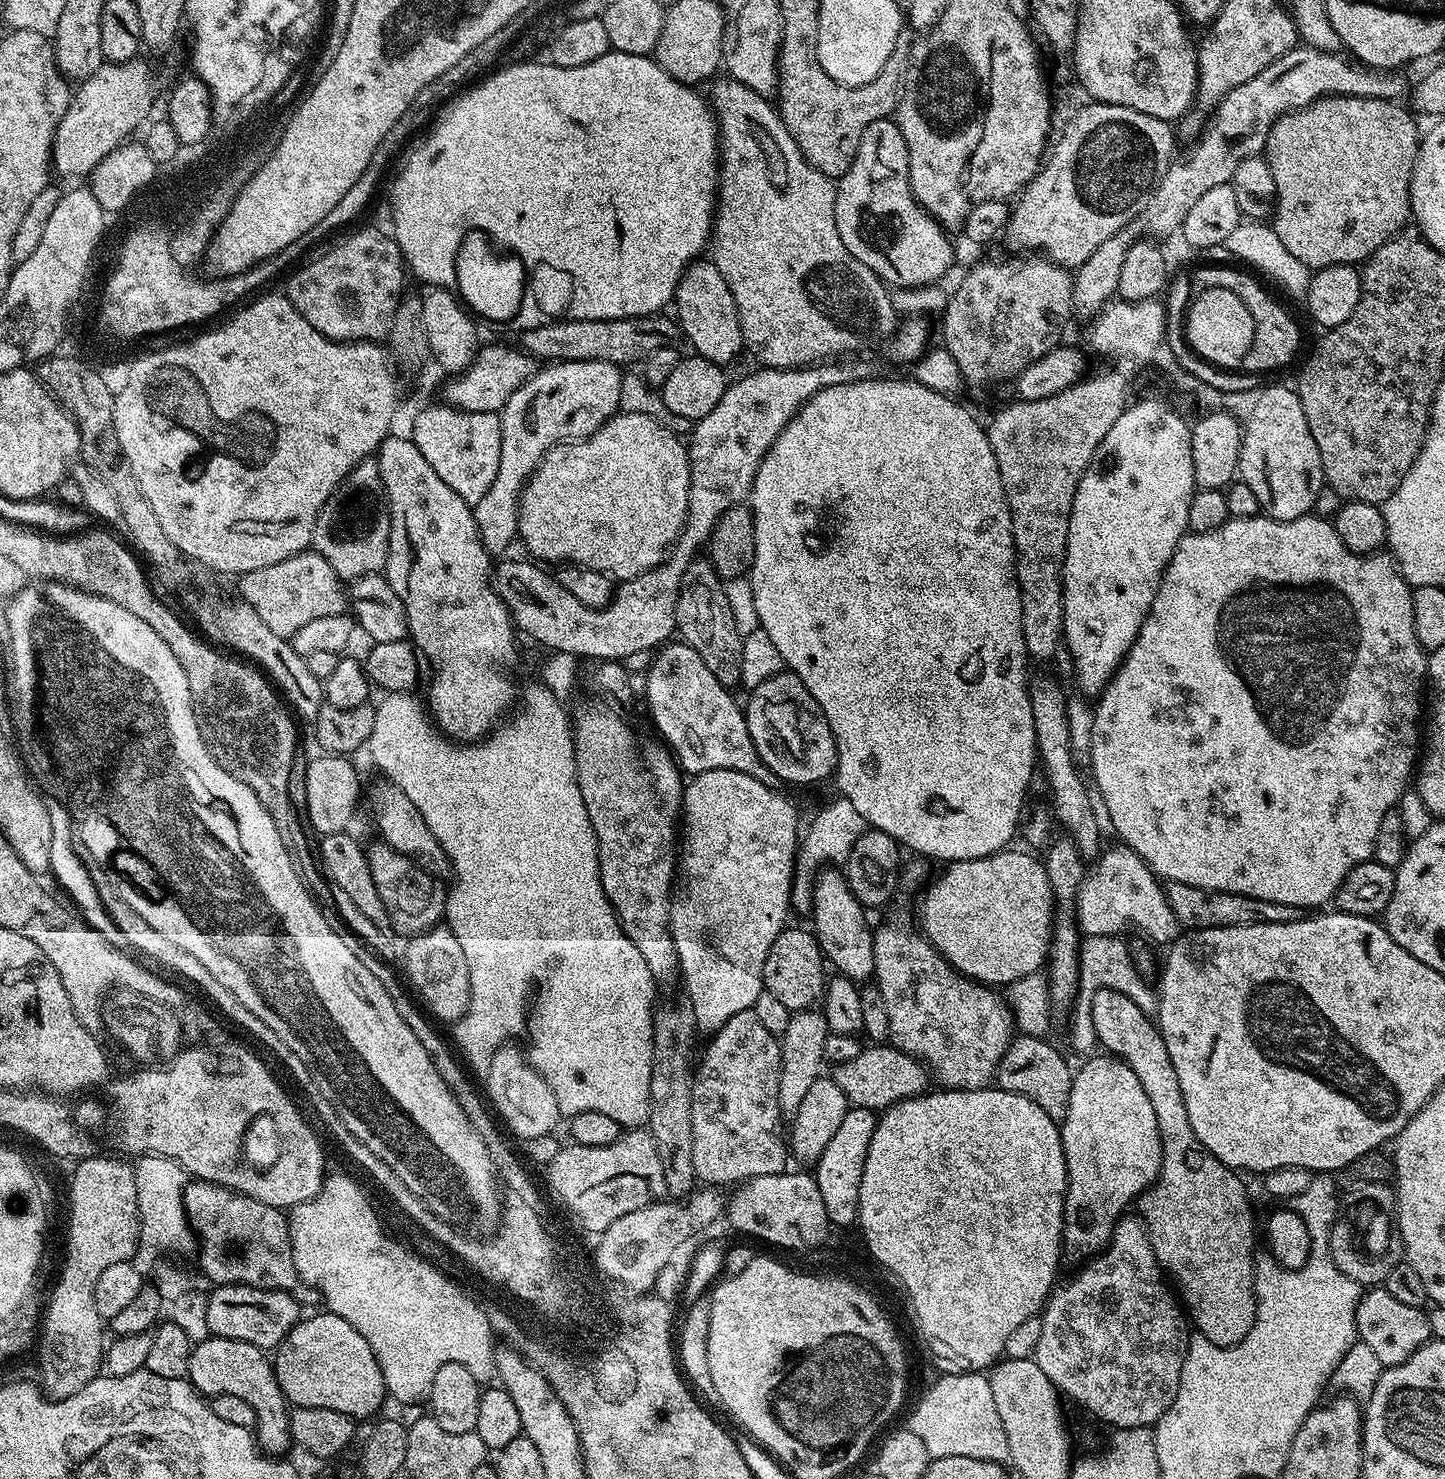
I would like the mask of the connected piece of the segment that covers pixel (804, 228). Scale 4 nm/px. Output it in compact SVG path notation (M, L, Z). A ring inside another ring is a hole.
M731 78L717 79L711 85L710 107L716 113L720 130L720 163L718 165L718 199L716 215L712 221L712 239L710 241L710 259L716 269L726 278L726 286L730 286L730 294L734 294L734 302L738 306L738 318L742 326L744 348L757 361L757 365L765 368L803 368L817 362L827 361L829 358L840 358L845 354L856 354L859 348L868 348L871 344L879 345L887 341L888 337L898 327L898 313L892 304L889 289L884 281L879 280L842 242L842 234L838 234L838 222L834 214L836 205L836 184L833 177L822 174L802 154L798 142L786 130L779 111L774 107L767 95L750 90L742 86L742 82Z

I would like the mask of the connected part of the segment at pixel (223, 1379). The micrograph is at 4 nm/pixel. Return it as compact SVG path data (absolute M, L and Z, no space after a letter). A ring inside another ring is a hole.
M210 1335L193 1347L187 1379L194 1382L205 1397L211 1398L225 1392L243 1398L256 1415L254 1435L261 1452L280 1458L285 1455L287 1448L293 1447L290 1405L278 1386L276 1369L265 1349L250 1342Z

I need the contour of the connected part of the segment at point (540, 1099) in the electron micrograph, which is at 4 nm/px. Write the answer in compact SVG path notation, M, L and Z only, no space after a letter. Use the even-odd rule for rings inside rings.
M508 1042L500 1047L494 1054L491 1064L486 1069L488 1075L488 1096L492 1099L491 1107L496 1107L495 1115L502 1121L503 1127L520 1136L521 1141L530 1138L546 1136L557 1131L556 1123L562 1120L558 1110L558 1098L554 1098L554 1090L546 1086L539 1072L532 1069L528 1063L527 1055L515 1048L515 1043Z

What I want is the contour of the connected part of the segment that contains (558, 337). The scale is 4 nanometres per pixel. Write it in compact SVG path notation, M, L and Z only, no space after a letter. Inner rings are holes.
M667 315L635 316L625 320L555 320L553 324L543 324L519 333L519 347L527 355L540 362L610 362L617 366L643 361L654 350L671 345L672 339L678 336L678 324Z

